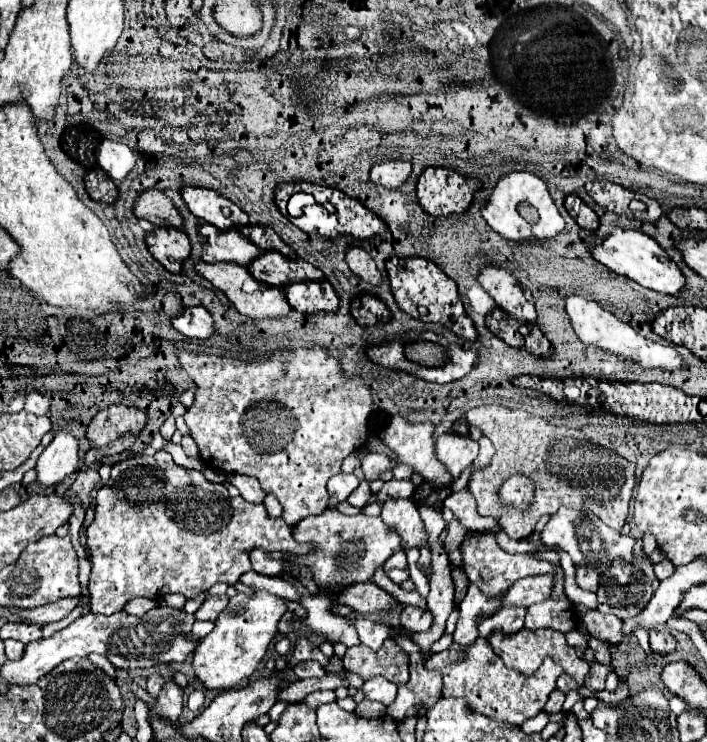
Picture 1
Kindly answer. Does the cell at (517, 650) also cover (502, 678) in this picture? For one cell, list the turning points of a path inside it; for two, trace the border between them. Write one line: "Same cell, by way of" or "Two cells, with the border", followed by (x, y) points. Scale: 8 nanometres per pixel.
Two cells, with the border (488, 640), (494, 653), (502, 659), (508, 669), (519, 671), (525, 676), (530, 676), (532, 671), (538, 670), (544, 659), (550, 658), (555, 662)

